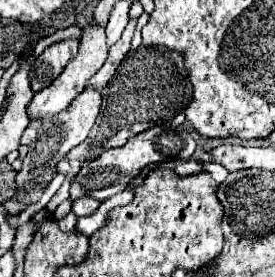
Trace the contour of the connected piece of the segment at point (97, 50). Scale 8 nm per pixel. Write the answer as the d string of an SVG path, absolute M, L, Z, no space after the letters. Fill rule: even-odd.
M92 18L84 30L82 30L82 38L80 38L80 50L78 54L66 64L66 68L62 70L62 74L44 90L36 92L32 102L28 104L28 116L32 120L42 120L46 116L56 116L58 112L62 112L86 86L88 86L88 80L102 68L102 64L106 62L108 58L108 46L106 46L106 30L102 26L96 24L96 20Z

